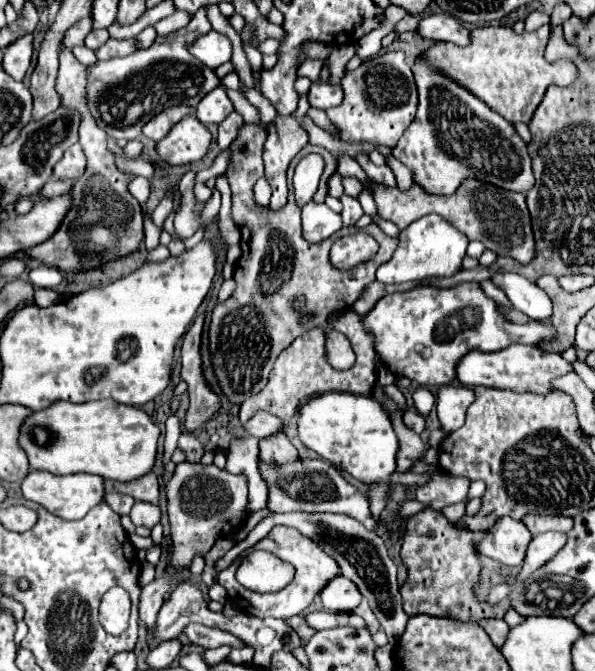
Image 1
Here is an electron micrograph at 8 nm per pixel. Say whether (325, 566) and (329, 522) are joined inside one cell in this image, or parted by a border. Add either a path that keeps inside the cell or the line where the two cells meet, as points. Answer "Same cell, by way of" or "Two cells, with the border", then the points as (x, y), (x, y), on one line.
Two cells, with the border (274, 528), (276, 525), (284, 524), (285, 526), (296, 528), (302, 535), (313, 539), (313, 542), (316, 542), (332, 559), (336, 560), (340, 574)

